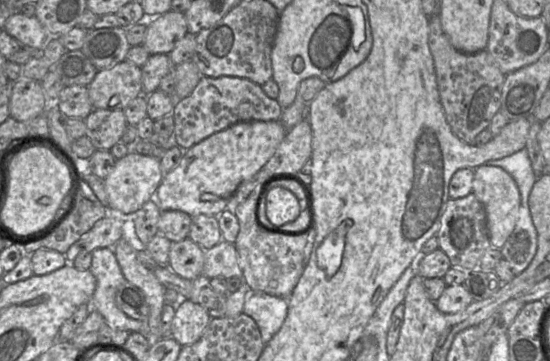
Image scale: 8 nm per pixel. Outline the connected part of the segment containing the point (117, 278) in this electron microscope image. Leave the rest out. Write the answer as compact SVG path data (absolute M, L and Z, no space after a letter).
M102 248L93 251L89 270L96 279L96 288L89 303L91 309L99 312L111 328L145 334L147 322L127 316L115 303L116 292L126 279L114 249Z

